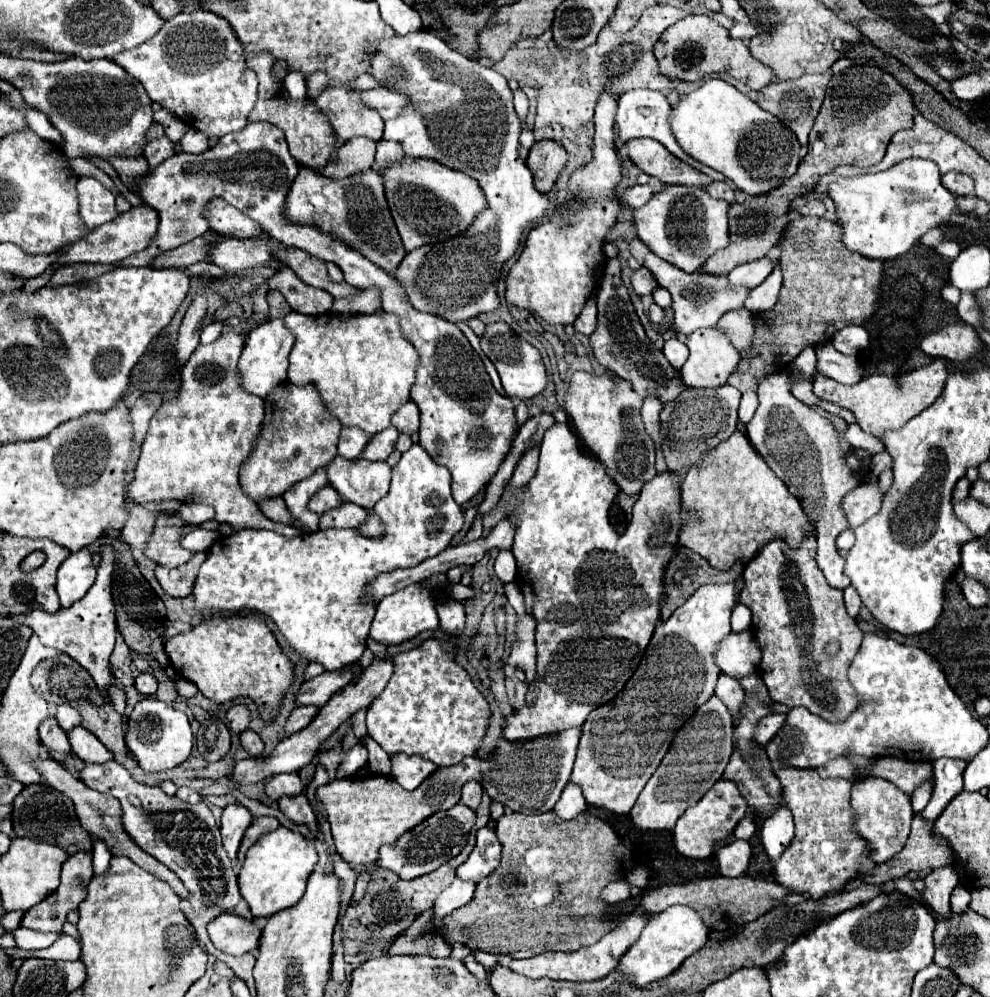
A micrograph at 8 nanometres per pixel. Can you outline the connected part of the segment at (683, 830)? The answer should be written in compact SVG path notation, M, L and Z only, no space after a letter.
M720 779L692 809L686 809L684 817L680 817L680 821L676 823L676 829L674 829L676 851L688 859L710 857L716 845L734 831L734 827L740 823L746 811L748 811L748 803L740 795L736 783L728 779Z

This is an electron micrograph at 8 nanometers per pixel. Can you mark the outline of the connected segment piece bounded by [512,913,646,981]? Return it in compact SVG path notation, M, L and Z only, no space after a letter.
M632 913L628 917L624 917L618 925L616 931L606 933L598 943L590 945L590 947L582 947L574 953L544 953L532 959L520 959L520 961L512 961L512 967L516 973L526 975L530 979L540 979L540 977L548 977L552 981L594 981L594 979L602 979L606 977L610 971L616 969L616 965L620 963L620 957L636 943L636 937L640 937L642 929L646 925L646 917Z

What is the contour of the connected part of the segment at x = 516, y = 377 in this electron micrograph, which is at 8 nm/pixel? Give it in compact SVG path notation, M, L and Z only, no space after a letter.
M490 323L490 325L486 325L484 337L480 337L480 345L482 345L482 351L486 353L486 357L498 369L502 385L504 385L504 391L506 391L508 397L532 399L532 397L540 395L546 389L548 375L546 375L540 351L534 349L522 337L518 337L506 323Z

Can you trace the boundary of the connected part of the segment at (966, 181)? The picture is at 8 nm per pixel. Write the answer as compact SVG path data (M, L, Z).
M946 173L942 183L956 195L974 195L974 181L968 177L968 173Z

